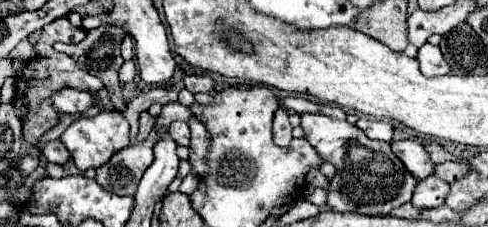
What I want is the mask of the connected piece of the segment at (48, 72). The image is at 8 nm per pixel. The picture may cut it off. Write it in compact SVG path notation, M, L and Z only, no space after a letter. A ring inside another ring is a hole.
M62 16L60 20L54 20L52 24L44 26L42 28L42 34L38 38L38 42L34 44L36 48L36 58L28 60L24 70L16 76L16 100L20 104L26 106L26 112L22 114L22 134L25 140L36 145L36 150L48 160L48 162L54 162L54 164L66 164L68 158L70 158L70 152L66 150L66 146L60 142L60 140L52 140L52 142L46 142L43 146L39 143L41 136L49 129L54 127L59 119L60 112L54 112L52 104L48 102L48 98L58 92L58 90L64 90L64 88L88 88L90 92L100 92L104 88L102 80L80 70L76 66L76 62L70 60L70 56L66 54L58 54L52 50L52 44L54 42L62 42L67 44L78 44L86 36L86 30L84 28L76 28L70 24L68 16Z

